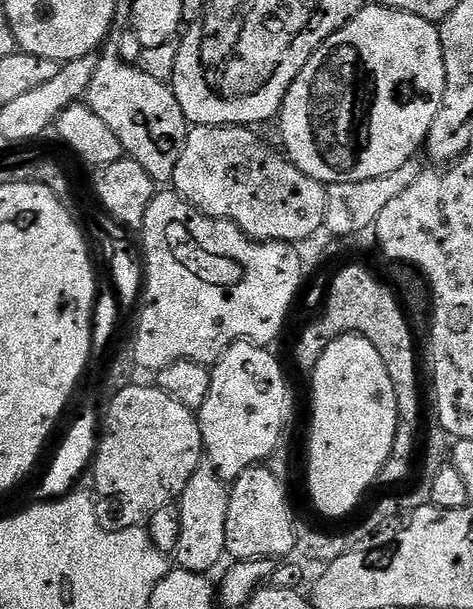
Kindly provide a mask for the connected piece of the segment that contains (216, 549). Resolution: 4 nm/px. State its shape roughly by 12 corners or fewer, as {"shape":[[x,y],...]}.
{"shape":[[201,463],[178,498],[174,561],[208,575],[225,560],[229,486]]}

